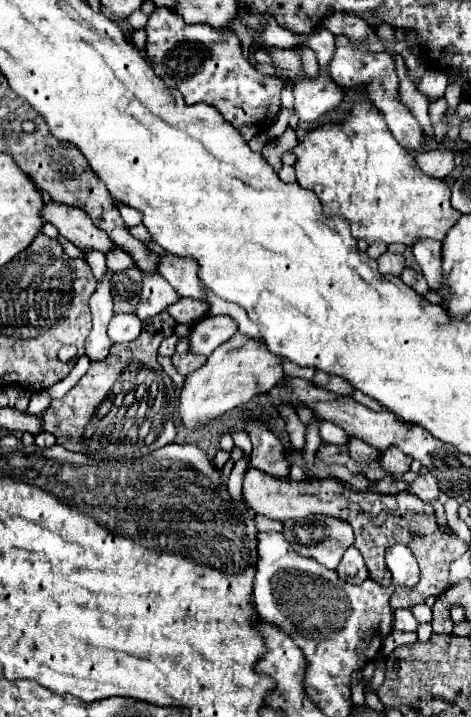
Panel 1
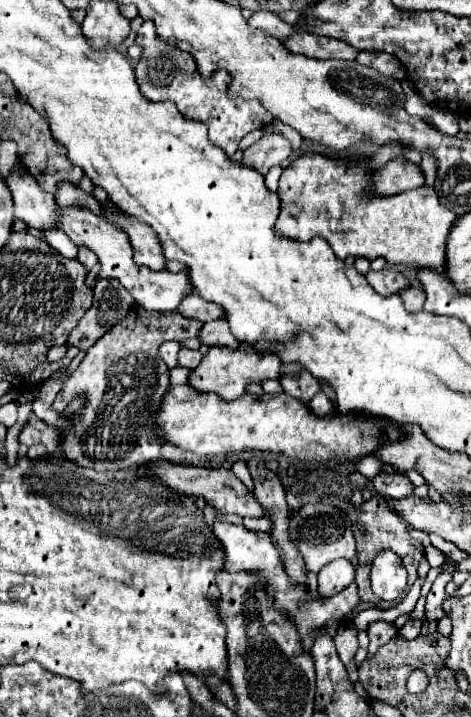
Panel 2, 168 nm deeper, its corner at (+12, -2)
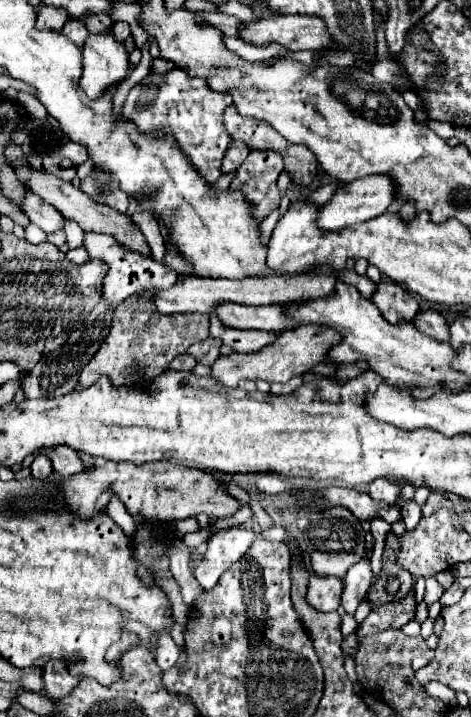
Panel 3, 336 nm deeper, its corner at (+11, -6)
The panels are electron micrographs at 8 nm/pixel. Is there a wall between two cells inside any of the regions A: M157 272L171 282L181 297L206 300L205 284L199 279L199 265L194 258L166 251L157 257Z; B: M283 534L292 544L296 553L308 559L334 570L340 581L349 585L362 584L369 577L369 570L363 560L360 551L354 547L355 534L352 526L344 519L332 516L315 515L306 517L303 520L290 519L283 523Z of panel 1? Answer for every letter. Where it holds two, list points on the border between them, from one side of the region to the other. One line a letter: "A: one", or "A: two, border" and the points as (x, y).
A: one
B: two, border (353, 545), (341, 555), (335, 570)

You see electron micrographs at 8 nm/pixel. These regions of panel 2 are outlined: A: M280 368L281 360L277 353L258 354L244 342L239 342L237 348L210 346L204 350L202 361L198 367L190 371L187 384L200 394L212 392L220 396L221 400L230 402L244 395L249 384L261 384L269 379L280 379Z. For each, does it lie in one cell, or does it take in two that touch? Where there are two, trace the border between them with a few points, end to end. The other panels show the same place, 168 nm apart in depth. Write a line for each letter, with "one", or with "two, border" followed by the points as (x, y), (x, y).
A: one

